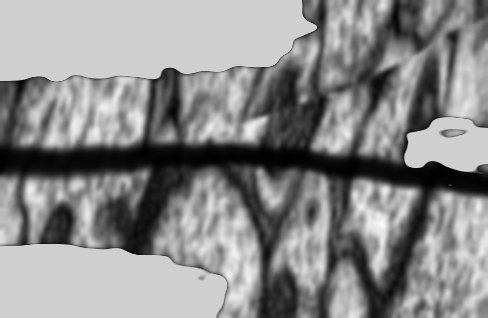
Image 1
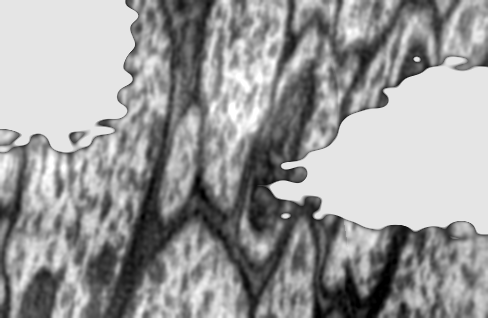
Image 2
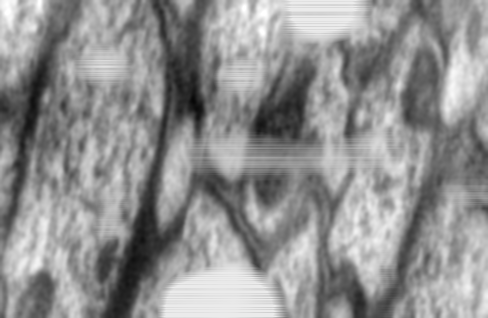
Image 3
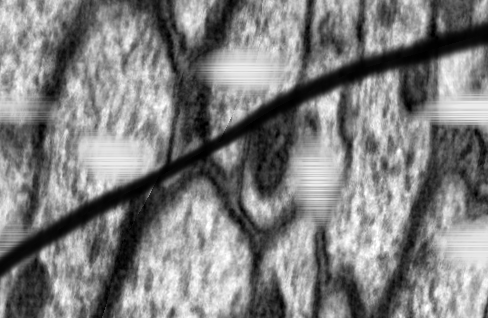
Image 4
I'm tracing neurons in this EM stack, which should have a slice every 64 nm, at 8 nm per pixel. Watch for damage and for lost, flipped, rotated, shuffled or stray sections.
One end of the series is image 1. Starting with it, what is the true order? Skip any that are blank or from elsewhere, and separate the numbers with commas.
1, 2, 3, 4

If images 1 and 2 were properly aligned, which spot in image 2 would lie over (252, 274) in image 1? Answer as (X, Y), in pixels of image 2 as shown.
(235, 316)

